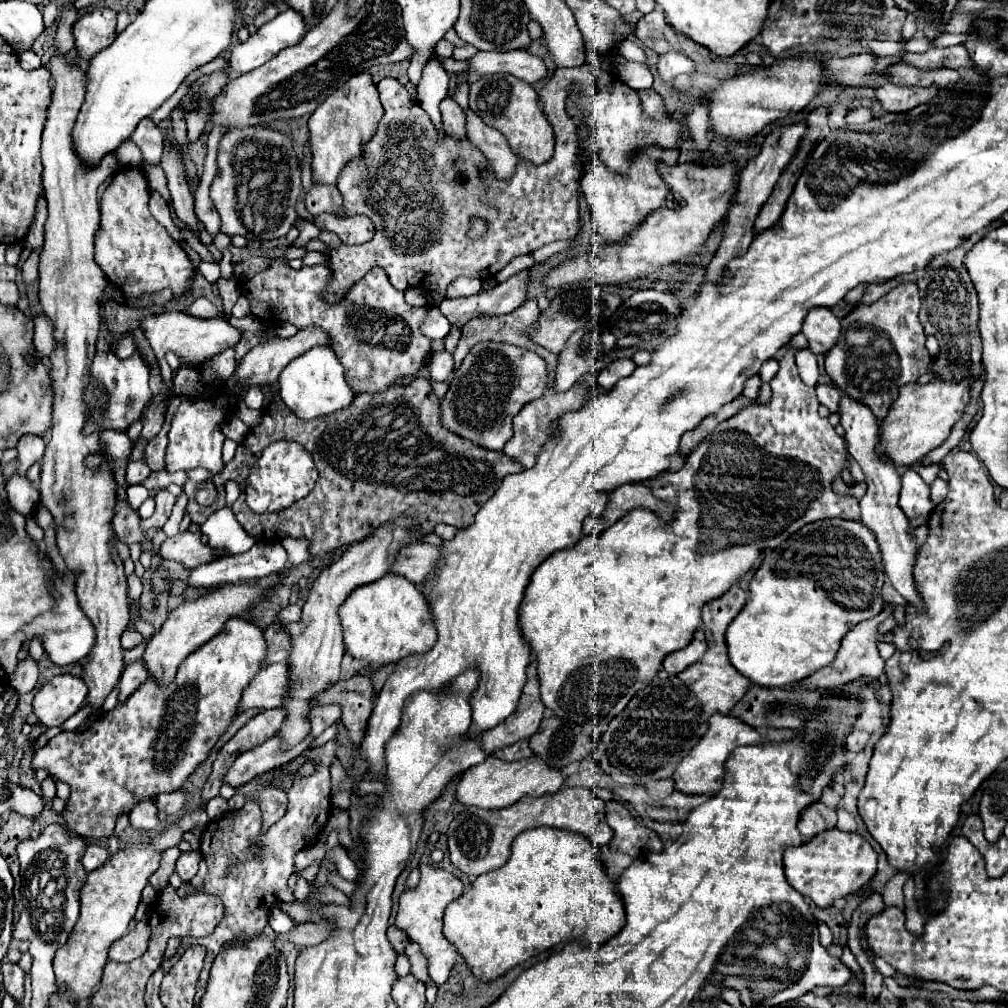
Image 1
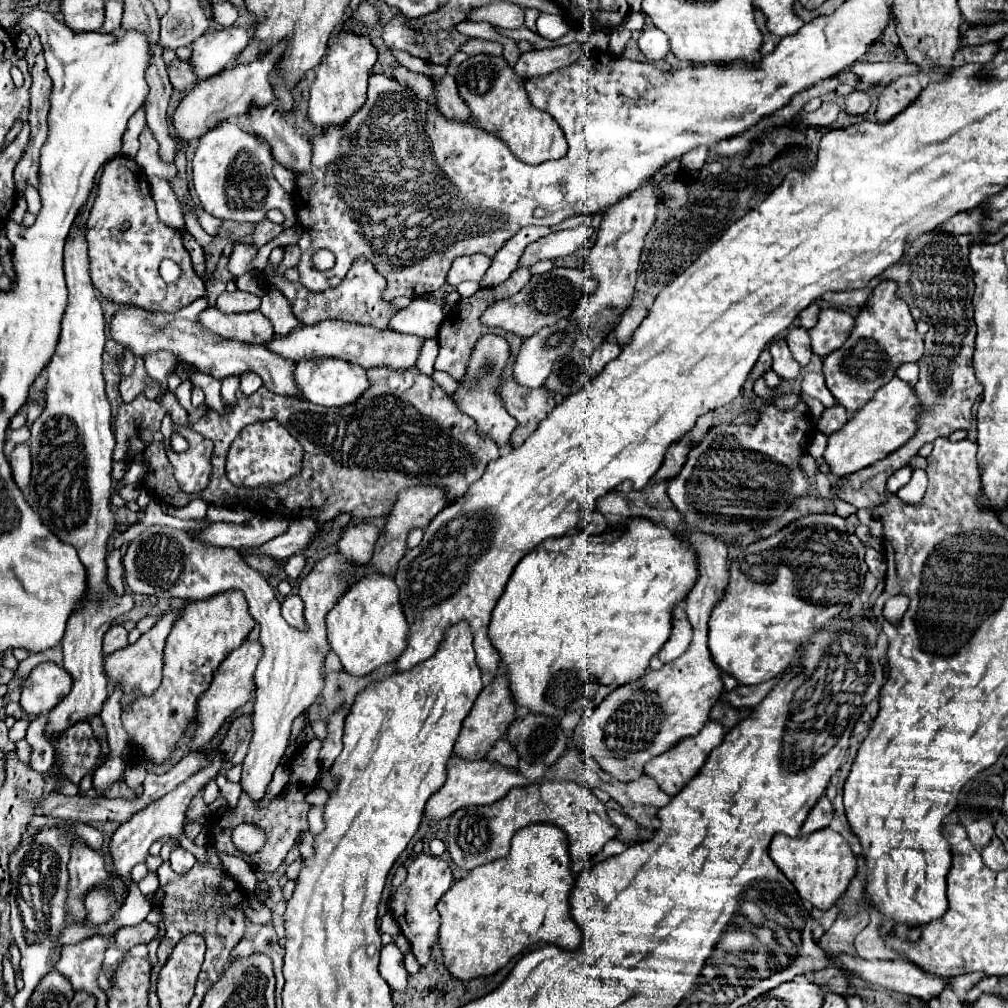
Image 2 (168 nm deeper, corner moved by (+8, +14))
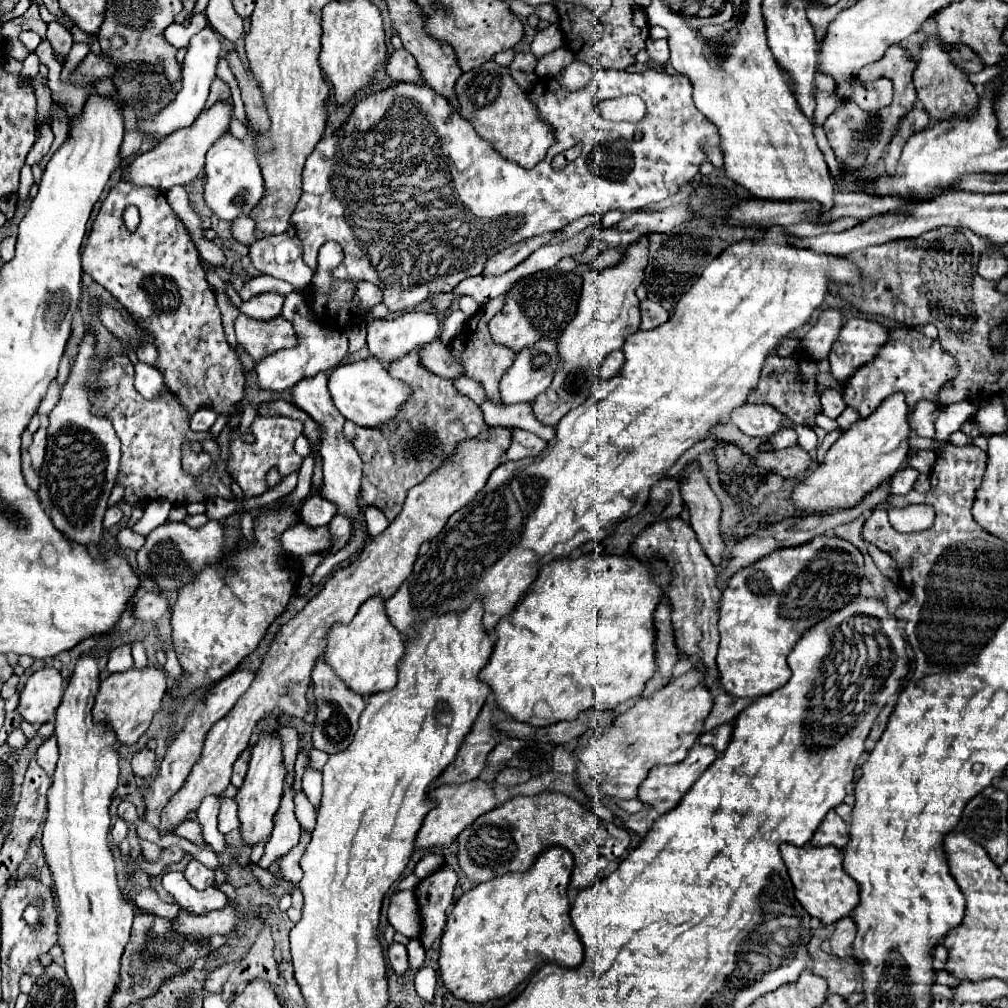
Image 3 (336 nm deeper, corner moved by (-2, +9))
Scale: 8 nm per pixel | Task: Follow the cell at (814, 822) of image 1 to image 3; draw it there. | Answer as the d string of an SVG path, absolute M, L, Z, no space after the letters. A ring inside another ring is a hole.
M829 811L823 819L823 823L817 827L815 835L811 837L811 845L813 847L823 847L823 845L833 845L837 849L843 849L847 845L847 825L843 823L843 819L835 813Z

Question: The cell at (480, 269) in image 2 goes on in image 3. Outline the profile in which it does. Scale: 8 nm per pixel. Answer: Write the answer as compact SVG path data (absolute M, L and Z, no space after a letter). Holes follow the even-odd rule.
M543 233L543 235L537 235L533 239L525 239L521 243L515 243L513 247L503 249L501 253L493 255L487 261L487 265L483 269L483 275L503 275L503 273L507 273L509 269L513 269L521 261L525 261L533 251L537 251L543 245L547 245L555 235L557 233Z

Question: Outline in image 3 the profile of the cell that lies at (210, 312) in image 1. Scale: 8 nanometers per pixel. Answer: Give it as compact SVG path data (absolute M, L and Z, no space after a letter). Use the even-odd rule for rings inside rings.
M275 291L265 293L265 295L255 295L253 299L241 303L239 311L257 321L269 321L269 319L275 319L281 315L283 301L285 301L285 295L277 295Z

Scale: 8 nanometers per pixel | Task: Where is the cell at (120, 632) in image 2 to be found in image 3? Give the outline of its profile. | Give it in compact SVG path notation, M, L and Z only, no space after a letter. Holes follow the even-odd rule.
M121 645L121 647L113 649L113 651L111 651L111 655L109 655L109 663L107 663L107 669L109 669L109 673L127 671L129 667L133 667L131 645Z

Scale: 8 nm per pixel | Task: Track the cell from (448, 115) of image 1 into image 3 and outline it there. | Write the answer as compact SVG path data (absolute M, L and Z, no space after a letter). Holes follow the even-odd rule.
M397 49L389 55L389 59L385 61L385 71L395 81L405 81L405 83L419 83L421 81L421 73L417 71L415 59L405 49Z

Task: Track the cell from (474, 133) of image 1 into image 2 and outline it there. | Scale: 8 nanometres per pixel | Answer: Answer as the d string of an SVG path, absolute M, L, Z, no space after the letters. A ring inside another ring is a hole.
M445 76L443 80L433 80L433 82L435 82L437 100L439 100L439 112L445 118L453 118L459 122L471 122L471 112L467 110L467 104L459 96L455 78Z

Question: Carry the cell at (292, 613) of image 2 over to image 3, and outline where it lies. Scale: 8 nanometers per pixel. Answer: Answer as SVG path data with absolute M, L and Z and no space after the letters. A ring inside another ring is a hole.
M323 657L317 659L317 665L313 669L313 689L315 689L315 703L317 703L317 713L315 713L315 723L311 731L313 747L319 751L325 751L329 755L345 751L349 743L353 741L353 735L357 731L357 721L361 711L365 709L365 701L361 695L353 693L335 673L333 669L325 663Z

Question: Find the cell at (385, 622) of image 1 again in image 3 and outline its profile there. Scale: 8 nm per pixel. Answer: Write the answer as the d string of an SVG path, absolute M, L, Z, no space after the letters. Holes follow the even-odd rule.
M371 597L367 603L361 605L357 615L347 625L335 625L327 633L327 647L325 647L325 661L333 665L335 675L357 691L357 695L373 695L381 691L389 691L397 683L397 663L405 653L403 635L391 625L385 615L383 599Z

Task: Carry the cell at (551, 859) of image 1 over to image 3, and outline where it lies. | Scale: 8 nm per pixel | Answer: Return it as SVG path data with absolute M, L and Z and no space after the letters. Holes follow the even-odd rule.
M551 847L537 857L529 871L495 877L463 893L453 909L447 913L447 925L441 937L439 971L443 987L453 997L467 1003L487 1003L491 999L509 995L539 965L555 963L567 969L577 967L583 961L583 945L569 919L571 907L567 899L567 885L571 879L571 869L571 853L563 847Z

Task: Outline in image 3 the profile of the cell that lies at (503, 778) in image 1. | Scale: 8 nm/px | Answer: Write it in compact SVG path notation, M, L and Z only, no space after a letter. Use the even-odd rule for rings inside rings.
M481 779L469 781L469 783L461 783L461 785L441 785L433 791L429 791L429 799L433 799L437 803L437 807L433 807L425 819L421 829L417 831L415 837L415 849L431 849L431 847L449 847L457 835L469 827L479 815L491 811L497 807L497 799L495 799L495 791L483 783Z

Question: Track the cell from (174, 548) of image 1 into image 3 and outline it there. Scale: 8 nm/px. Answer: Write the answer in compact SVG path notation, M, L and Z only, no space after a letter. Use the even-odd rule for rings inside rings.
M297 523L281 535L283 551L291 557L301 555L323 555L333 545L329 539L329 527L309 527L305 523Z

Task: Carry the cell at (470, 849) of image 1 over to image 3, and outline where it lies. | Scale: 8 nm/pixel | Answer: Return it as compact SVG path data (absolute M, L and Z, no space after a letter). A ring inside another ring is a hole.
M539 793L533 797L517 795L481 815L473 825L461 831L457 837L457 859L467 879L473 885L479 885L511 871L523 873L531 867L531 863L535 863L537 855L549 847L563 847L575 859L569 887L587 889L599 883L599 875L607 869L609 863L623 857L629 841L631 837L623 827L605 821L599 823L593 813L583 809L571 797L561 793Z

